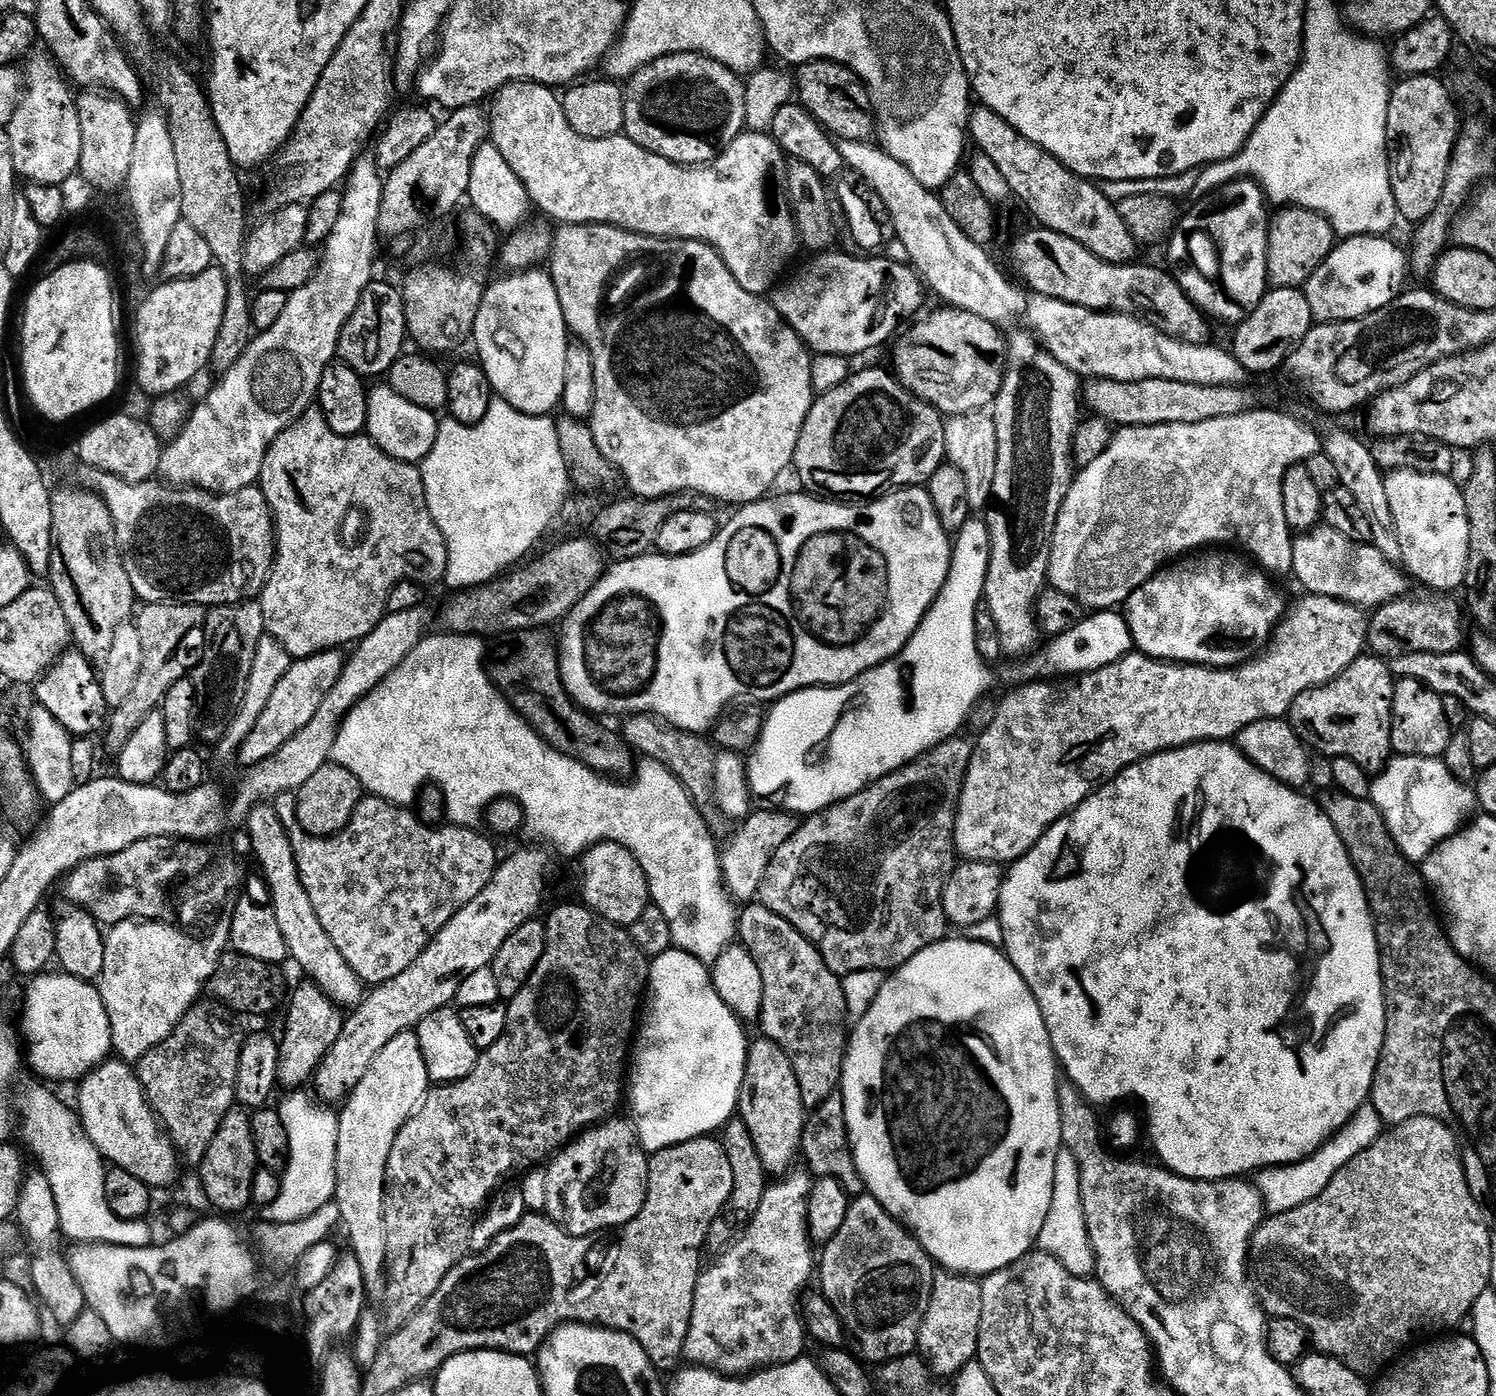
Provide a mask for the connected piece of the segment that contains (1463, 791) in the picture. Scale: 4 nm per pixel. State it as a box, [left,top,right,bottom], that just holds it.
[1371,756,1478,862]

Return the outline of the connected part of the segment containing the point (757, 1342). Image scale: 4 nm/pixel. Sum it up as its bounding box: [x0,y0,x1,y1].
[684,1171,814,1377]

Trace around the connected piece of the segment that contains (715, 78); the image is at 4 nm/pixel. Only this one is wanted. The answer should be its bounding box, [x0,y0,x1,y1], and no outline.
[623,52,745,150]

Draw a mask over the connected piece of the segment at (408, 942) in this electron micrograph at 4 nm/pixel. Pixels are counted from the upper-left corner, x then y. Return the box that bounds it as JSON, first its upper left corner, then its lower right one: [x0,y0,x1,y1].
[274,794,498,986]

